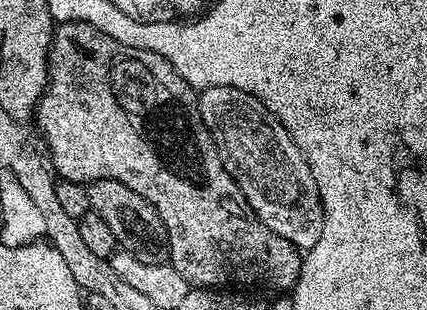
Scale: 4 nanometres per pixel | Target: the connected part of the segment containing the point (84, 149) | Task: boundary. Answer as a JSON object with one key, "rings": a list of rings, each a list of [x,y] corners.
{"rings":[[[76,19],[60,22],[51,35],[51,54],[47,57],[47,88],[43,90],[33,119],[34,122],[39,122],[39,131],[43,134],[44,141],[47,142],[48,152],[46,151],[46,154],[49,156],[50,166],[60,180],[68,179],[84,185],[95,179],[121,181],[121,185],[133,189],[133,193],[145,197],[145,201],[149,201],[149,205],[157,209],[157,217],[161,217],[165,225],[167,253],[171,267],[177,269],[177,273],[181,273],[181,277],[185,277],[185,281],[192,288],[223,289],[228,286],[227,279],[232,279],[235,283],[244,283],[247,287],[259,286],[264,287],[267,291],[275,291],[271,293],[287,293],[294,288],[303,264],[303,255],[299,248],[285,241],[285,237],[277,237],[277,233],[273,233],[269,225],[256,219],[247,204],[243,202],[241,189],[231,176],[231,172],[227,170],[219,144],[213,141],[209,129],[203,123],[196,88],[190,87],[179,75],[177,67],[165,57],[161,57],[157,51],[137,49],[133,45],[121,45],[121,41],[109,37],[109,33],[101,33],[101,29],[88,23],[79,23]]]}

